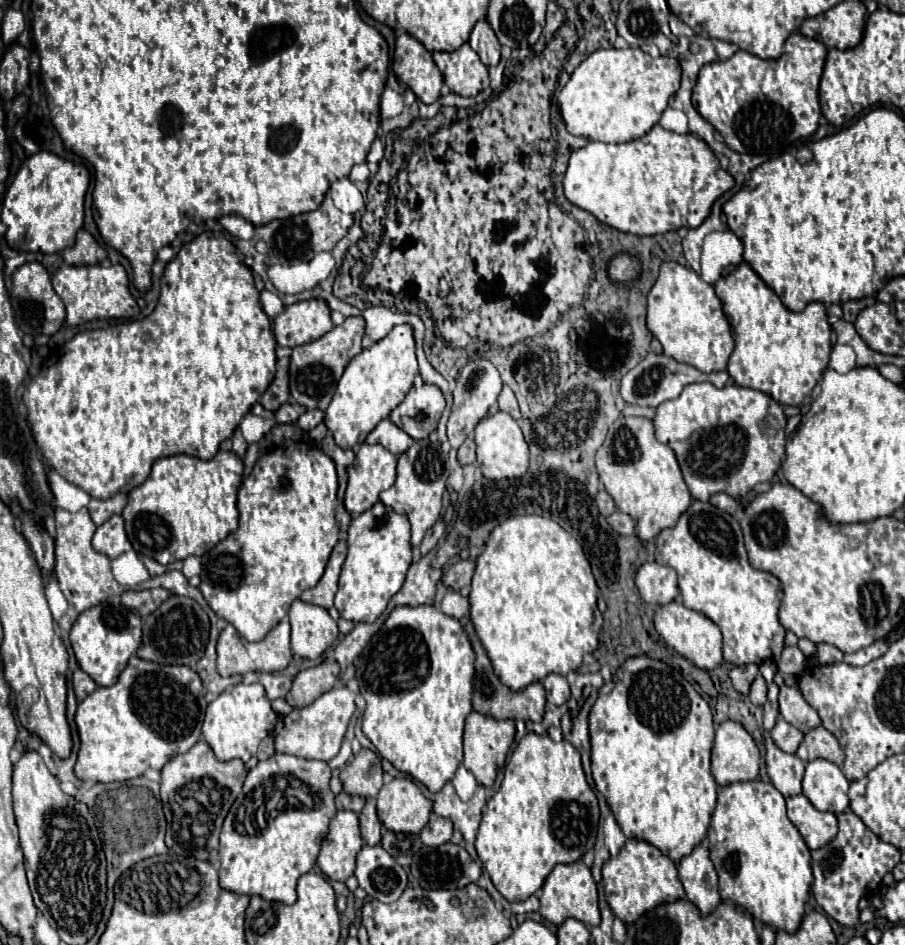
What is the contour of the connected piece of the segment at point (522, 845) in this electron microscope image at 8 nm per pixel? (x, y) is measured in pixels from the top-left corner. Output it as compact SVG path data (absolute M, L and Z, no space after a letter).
M528 733L514 749L500 789L488 801L478 829L475 848L494 887L508 901L524 901L534 895L558 863L574 863L594 847L598 835L598 801L582 771L580 753L568 741L552 741L548 735Z

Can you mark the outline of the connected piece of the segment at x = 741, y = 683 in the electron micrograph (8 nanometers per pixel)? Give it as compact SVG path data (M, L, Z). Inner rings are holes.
M744 665L744 667L732 667L730 669L730 681L734 685L734 689L738 693L748 693L750 691L750 685L754 681L754 677L758 675L758 665Z

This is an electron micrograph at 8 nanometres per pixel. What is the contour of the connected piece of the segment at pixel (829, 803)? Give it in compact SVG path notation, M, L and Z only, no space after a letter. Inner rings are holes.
M814 759L806 765L802 793L818 811L842 813L848 809L848 781L838 765L826 759Z

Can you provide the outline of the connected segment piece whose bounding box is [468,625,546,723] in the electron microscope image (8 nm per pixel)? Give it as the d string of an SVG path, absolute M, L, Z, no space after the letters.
M468 625L468 635L470 635L470 641L472 641L472 647L474 647L474 653L476 653L476 675L474 675L474 699L472 699L472 707L474 711L482 713L482 715L490 715L494 719L524 719L524 721L542 721L542 715L544 715L544 709L546 709L546 693L544 693L544 687L542 683L532 683L528 685L524 691L520 693L512 693L506 685L500 683L500 679L496 677L496 673L492 671L492 665L490 665L490 659L486 657L486 651L482 649L476 633L474 633L474 627Z

